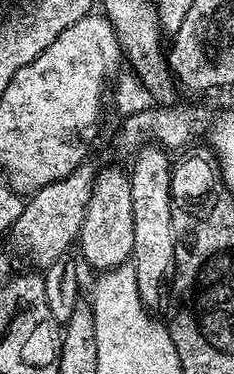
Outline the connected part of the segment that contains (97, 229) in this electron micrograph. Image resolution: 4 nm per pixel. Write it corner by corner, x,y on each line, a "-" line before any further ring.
106,168
94,177
92,194
88,198
88,206
84,210
84,222
80,226
80,234
76,241
82,247
82,256
90,264
104,264
107,269
125,265
133,257
132,250
132,190
130,178
125,171
118,168

